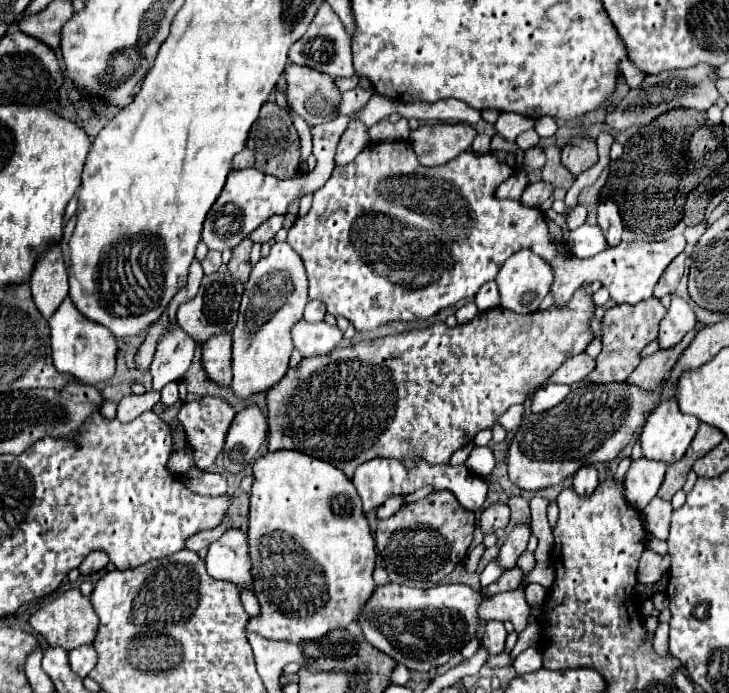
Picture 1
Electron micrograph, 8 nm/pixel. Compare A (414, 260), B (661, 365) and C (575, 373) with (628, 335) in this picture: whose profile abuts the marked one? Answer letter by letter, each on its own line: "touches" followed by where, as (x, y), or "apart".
A: touches (631, 303)
B: touches (634, 369)
C: touches (592, 370)

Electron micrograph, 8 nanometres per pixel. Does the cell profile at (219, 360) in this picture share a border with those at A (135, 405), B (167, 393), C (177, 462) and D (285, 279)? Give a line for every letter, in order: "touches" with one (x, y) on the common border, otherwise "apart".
A: apart
B: apart
C: apart
D: touches (231, 359)

